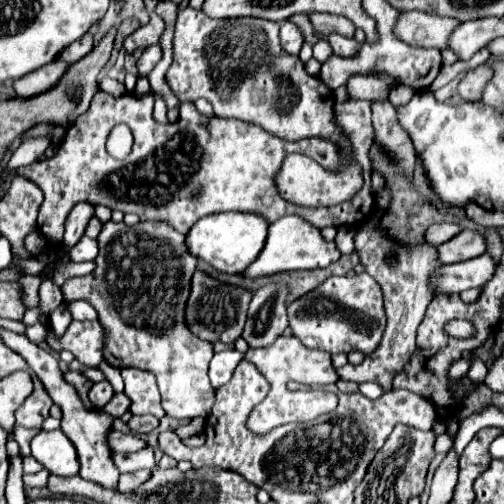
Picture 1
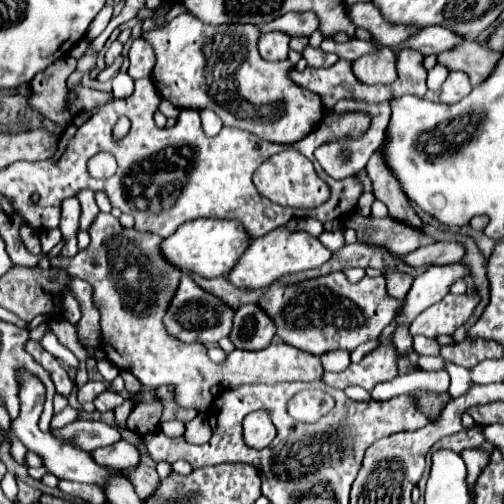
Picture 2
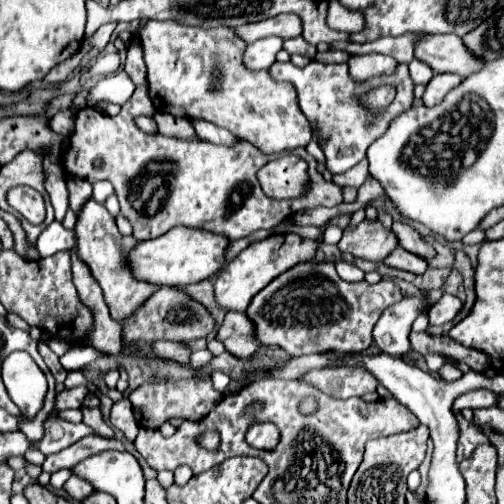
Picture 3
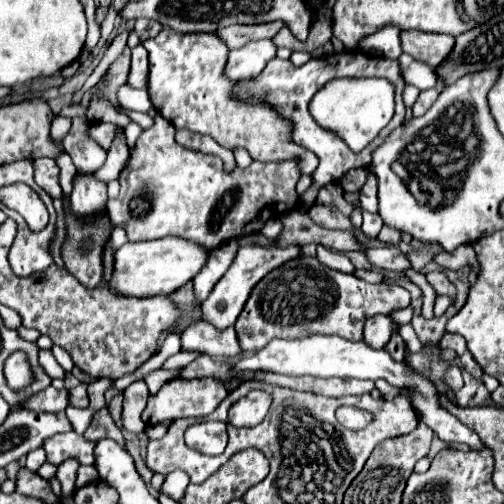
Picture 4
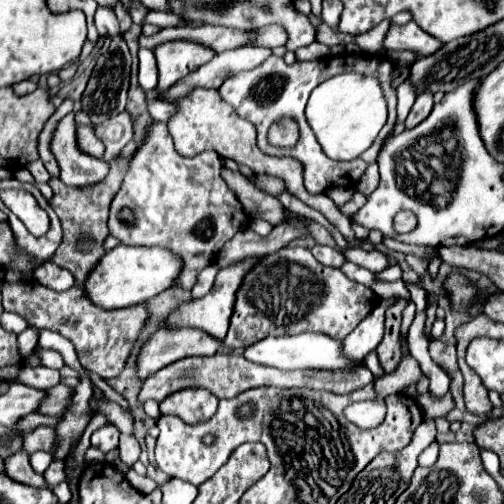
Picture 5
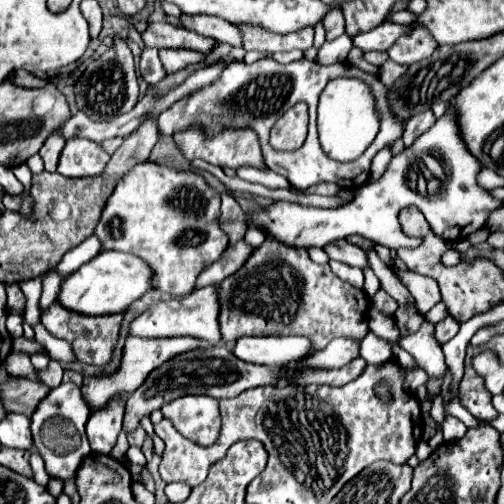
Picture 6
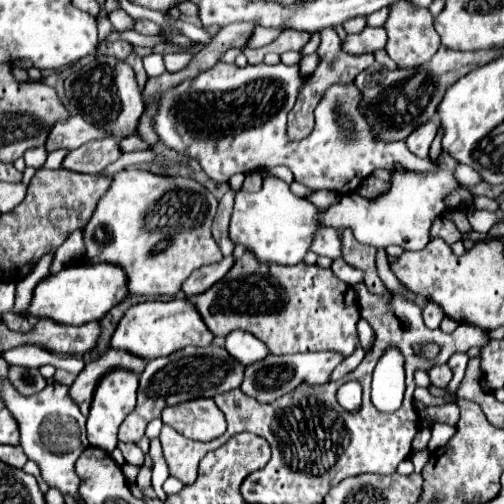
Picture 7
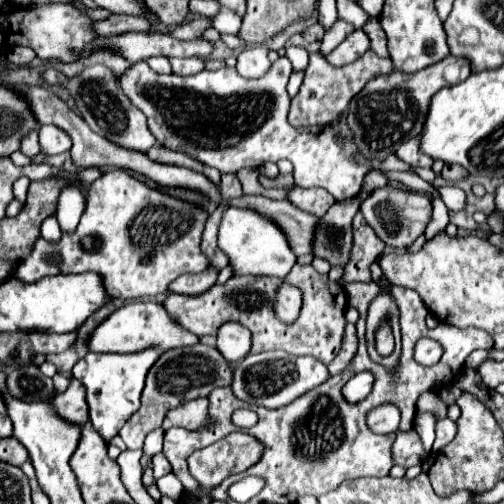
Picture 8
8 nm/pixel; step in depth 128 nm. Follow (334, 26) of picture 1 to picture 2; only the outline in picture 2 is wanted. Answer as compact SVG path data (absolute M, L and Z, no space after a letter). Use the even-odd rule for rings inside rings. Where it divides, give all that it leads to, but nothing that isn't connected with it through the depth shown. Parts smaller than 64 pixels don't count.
M288 12L276 20L272 20L270 24L262 26L262 32L272 32L272 30L280 30L286 32L288 36L310 36L312 32L318 30L318 20L314 12Z

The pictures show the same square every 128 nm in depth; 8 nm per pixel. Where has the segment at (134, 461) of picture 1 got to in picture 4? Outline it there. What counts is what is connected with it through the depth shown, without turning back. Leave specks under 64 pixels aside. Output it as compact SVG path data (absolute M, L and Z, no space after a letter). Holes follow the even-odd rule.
M66 432L66 434L56 434L54 438L46 440L44 450L46 450L48 462L54 466L60 466L64 460L70 460L70 458L76 458L80 464L92 464L94 446L96 442L88 442L82 434Z

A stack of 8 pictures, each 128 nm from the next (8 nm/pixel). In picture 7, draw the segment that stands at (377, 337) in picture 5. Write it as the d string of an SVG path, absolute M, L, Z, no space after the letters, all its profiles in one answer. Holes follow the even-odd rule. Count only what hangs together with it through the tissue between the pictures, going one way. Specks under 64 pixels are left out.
M304 352L304 354L292 354L292 356L274 356L246 366L246 376L240 386L242 392L248 396L254 396L260 402L272 402L288 392L292 392L300 384L324 384L330 380L332 370L344 360L340 352Z

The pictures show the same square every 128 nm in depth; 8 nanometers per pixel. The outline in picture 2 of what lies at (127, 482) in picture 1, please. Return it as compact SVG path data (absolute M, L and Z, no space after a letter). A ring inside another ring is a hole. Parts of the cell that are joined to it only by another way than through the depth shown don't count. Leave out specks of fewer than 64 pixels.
M142 464L136 466L136 468L128 474L128 478L130 478L132 486L136 488L136 494L138 494L142 500L150 498L150 496L154 494L154 490L158 488L158 482L160 482L160 476L156 474L156 470L150 468L150 466L142 466Z

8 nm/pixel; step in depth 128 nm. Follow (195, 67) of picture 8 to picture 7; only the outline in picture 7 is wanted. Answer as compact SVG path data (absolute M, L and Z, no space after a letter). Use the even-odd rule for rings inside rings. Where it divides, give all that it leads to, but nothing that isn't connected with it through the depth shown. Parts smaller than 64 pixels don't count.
M170 52L170 54L164 54L164 64L166 64L168 72L178 72L190 60L192 60L192 52Z

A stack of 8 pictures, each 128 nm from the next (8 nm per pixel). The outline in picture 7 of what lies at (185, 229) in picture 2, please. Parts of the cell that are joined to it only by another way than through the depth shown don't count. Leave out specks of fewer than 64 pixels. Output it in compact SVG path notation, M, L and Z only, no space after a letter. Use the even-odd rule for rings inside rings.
M76 264L42 280L34 288L28 314L38 318L52 318L60 324L80 326L92 320L102 320L112 306L120 304L128 292L128 276L118 264Z

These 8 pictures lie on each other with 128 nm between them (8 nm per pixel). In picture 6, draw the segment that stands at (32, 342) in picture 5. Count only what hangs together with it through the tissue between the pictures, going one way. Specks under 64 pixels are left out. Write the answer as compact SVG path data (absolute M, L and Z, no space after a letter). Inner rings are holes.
M12 352L4 360L4 368L12 376L20 376L20 378L28 378L28 380L38 380L36 374L34 374L34 366L30 364L30 356L24 354L24 352Z

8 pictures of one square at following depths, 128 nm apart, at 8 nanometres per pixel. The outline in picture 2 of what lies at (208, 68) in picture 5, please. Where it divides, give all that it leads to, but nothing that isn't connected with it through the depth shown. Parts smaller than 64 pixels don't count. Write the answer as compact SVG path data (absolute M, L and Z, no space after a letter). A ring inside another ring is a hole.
M266 32L260 36L258 48L266 60L286 60L290 46L290 38L284 32Z

